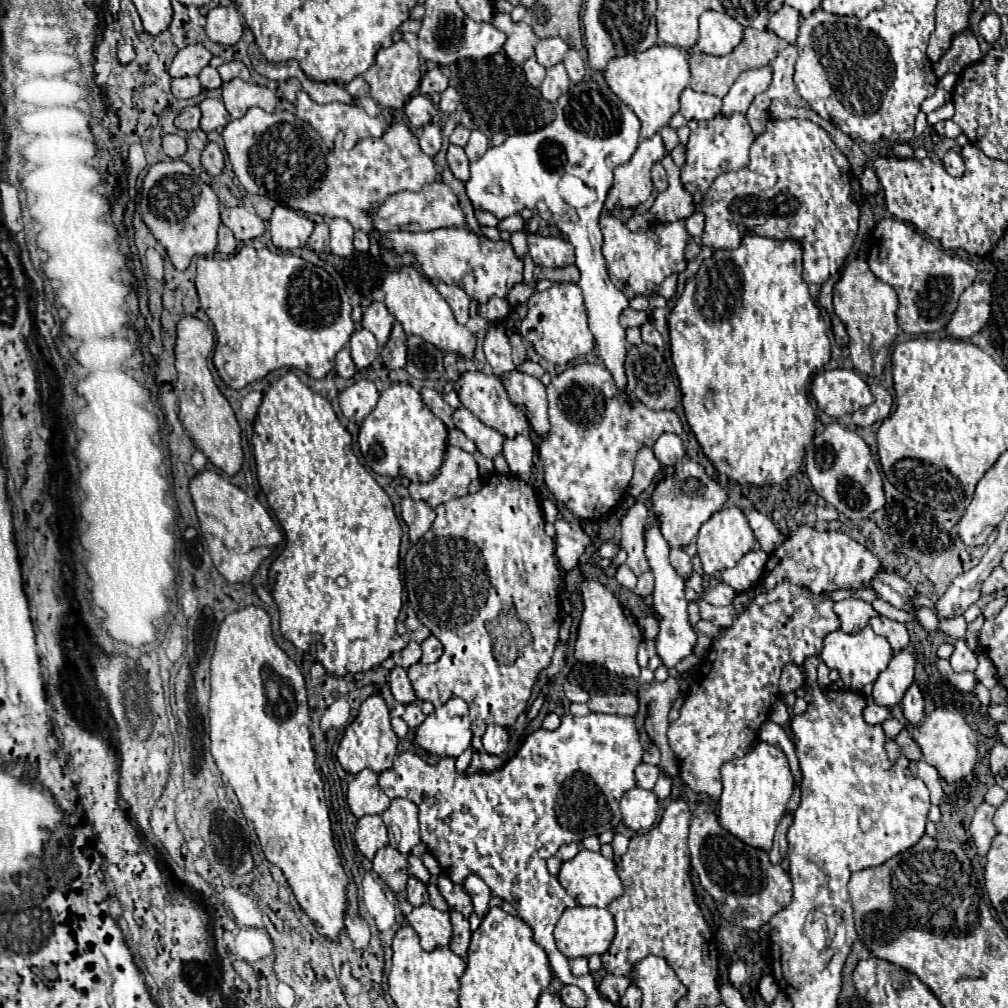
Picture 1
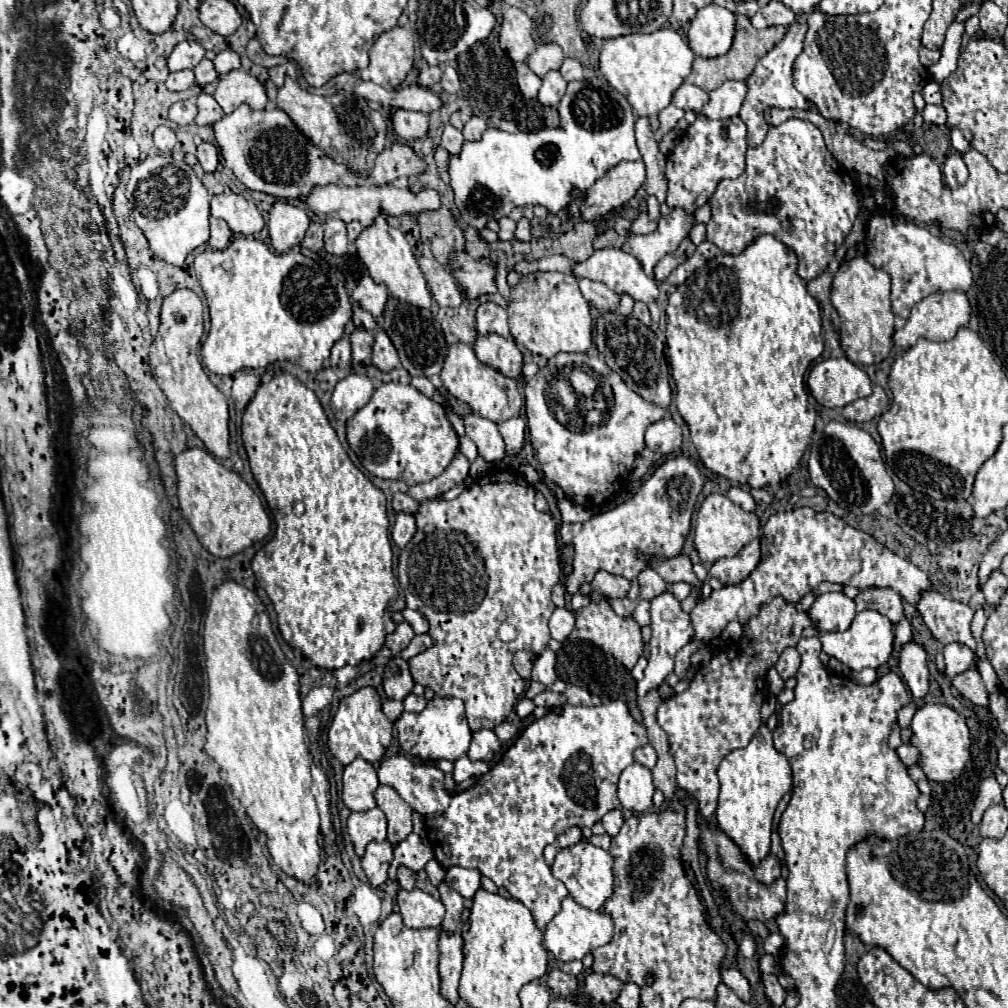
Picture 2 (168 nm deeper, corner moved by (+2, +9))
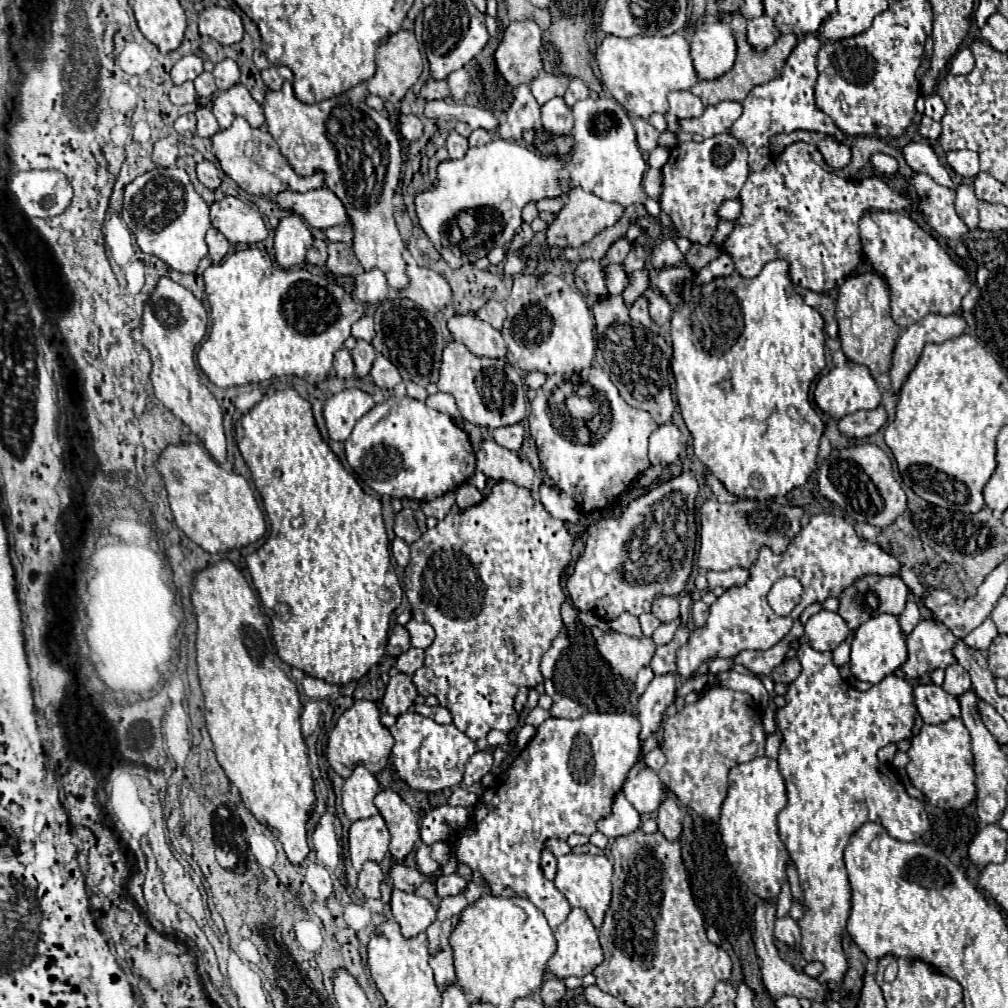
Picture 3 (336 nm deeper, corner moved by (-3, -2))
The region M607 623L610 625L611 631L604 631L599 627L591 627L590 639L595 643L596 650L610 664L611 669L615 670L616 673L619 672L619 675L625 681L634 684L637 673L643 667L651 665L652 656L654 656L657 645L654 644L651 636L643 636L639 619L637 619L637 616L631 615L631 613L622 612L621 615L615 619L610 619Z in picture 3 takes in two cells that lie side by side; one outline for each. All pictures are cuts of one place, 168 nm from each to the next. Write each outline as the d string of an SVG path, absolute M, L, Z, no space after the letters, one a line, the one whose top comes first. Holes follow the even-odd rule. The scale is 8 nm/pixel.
M622 612L621 615L615 619L610 619L607 623L610 625L610 630L617 631L618 634L637 638L643 637L639 619L635 615L631 615L631 613Z
M591 627L591 640L596 650L610 664L611 669L619 672L625 681L634 684L637 673L650 666L656 646L651 636L641 638L618 634L617 631L604 631Z

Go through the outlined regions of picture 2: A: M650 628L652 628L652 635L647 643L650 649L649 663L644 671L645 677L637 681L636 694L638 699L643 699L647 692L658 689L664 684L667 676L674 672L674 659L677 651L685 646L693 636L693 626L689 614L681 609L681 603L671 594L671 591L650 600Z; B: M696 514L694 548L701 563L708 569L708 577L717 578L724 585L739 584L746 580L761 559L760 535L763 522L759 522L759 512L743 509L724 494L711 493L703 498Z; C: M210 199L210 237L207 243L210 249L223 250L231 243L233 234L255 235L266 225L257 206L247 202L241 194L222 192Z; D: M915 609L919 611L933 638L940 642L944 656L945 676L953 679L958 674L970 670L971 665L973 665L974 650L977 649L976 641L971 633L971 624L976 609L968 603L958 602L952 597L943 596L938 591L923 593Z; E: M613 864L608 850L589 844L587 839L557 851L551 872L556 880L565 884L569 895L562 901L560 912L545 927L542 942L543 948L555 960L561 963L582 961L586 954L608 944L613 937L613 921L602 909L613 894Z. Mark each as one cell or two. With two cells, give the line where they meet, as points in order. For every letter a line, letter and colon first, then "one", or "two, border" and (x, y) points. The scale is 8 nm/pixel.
A: one
B: two, border (759, 539), (755, 537), (731, 557), (725, 556), (716, 559), (707, 568)
C: two, border (210, 217), (221, 218), (234, 233)
D: two, border (941, 646), (957, 641), (964, 643), (973, 651)
E: two, border (569, 895), (588, 909), (601, 909)

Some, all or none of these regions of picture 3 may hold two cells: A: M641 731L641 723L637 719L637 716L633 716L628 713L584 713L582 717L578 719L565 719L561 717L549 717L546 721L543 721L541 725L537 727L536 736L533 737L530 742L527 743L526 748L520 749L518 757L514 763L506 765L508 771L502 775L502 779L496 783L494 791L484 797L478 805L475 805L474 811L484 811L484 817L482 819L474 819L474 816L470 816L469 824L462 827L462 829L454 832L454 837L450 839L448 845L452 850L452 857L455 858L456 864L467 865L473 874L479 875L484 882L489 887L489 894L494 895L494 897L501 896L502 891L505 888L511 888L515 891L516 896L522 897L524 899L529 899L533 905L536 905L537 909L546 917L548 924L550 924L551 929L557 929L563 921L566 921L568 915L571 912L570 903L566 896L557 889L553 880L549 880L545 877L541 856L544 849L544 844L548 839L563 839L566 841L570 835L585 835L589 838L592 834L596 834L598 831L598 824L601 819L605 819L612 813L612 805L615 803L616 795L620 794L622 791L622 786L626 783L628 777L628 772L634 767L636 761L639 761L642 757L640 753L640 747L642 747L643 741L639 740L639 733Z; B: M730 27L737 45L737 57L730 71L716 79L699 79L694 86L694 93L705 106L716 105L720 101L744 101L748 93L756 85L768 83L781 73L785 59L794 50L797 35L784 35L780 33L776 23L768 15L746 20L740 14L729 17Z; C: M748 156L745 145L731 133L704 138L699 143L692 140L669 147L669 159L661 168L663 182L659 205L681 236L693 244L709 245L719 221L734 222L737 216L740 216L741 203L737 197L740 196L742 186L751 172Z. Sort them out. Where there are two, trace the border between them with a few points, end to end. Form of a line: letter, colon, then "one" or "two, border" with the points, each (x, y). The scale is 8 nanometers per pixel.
A: one
B: two, border (747, 20), (746, 38), (757, 50), (762, 50), (772, 44), (780, 33)
C: two, border (736, 198), (724, 200), (717, 207), (716, 215), (719, 220)

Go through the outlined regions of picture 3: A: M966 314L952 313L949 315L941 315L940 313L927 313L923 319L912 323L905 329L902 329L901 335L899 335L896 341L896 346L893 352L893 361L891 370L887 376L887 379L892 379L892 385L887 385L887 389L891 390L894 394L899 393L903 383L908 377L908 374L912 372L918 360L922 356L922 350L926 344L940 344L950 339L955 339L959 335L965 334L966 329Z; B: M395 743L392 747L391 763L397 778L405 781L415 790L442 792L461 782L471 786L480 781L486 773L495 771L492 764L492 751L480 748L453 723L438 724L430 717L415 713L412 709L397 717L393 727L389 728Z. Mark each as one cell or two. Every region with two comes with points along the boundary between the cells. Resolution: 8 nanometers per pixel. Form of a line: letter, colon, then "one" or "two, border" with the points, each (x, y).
A: one
B: two, border (480, 749), (465, 763), (462, 775), (463, 781)

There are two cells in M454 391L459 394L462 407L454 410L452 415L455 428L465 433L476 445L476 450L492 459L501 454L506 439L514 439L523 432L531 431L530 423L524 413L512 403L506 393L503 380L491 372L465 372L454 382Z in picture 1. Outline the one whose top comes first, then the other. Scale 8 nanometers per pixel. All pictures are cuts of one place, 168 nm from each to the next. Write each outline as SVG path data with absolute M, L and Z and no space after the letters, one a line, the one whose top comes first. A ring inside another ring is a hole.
M465 372L454 382L454 391L459 394L460 402L481 420L487 427L496 429L506 439L514 439L523 432L531 431L530 423L524 413L512 403L509 394L506 393L503 380L491 372Z
M463 406L455 409L452 419L455 428L463 431L466 437L475 443L476 450L485 457L493 460L497 454L502 453L506 437L496 429L487 427L469 409Z

